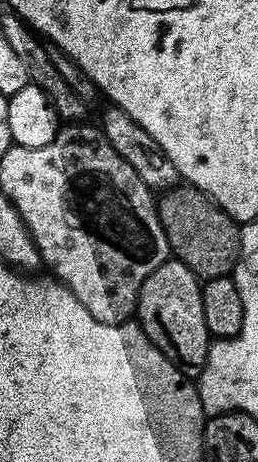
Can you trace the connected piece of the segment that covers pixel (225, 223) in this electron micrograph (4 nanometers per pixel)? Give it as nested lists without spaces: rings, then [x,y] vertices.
[[[179,184],[158,199],[161,228],[171,254],[184,262],[201,280],[225,278],[239,262],[240,223],[230,218],[217,203],[190,184]]]

